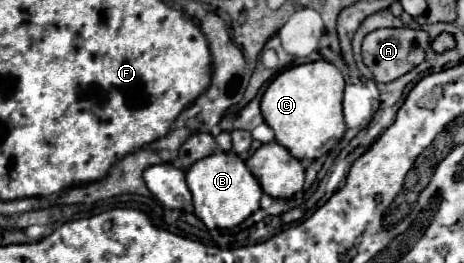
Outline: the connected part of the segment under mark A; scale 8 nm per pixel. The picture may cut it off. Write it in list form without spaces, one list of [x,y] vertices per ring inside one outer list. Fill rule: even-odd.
[[[377,29],[369,33],[363,41],[363,63],[369,67],[377,83],[389,83],[415,69],[419,63],[423,63],[429,43],[431,35],[423,29]]]

